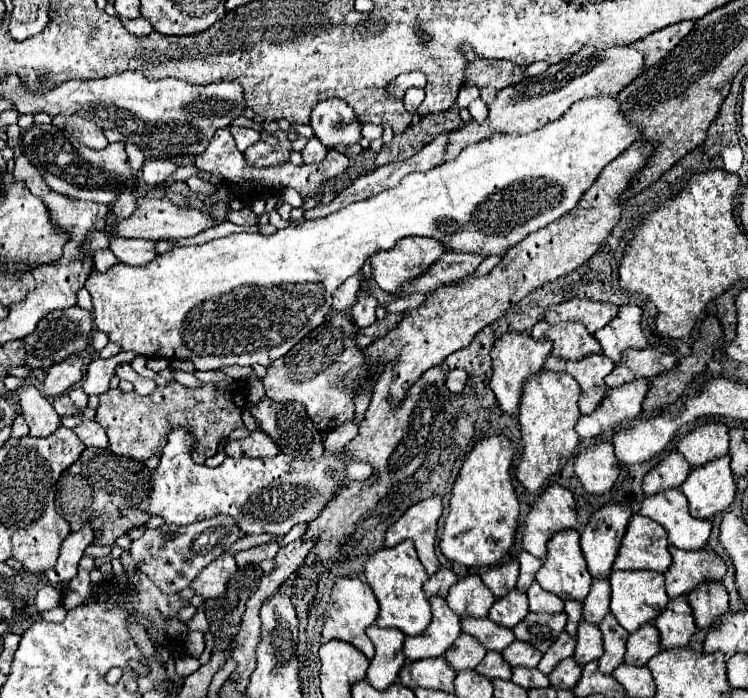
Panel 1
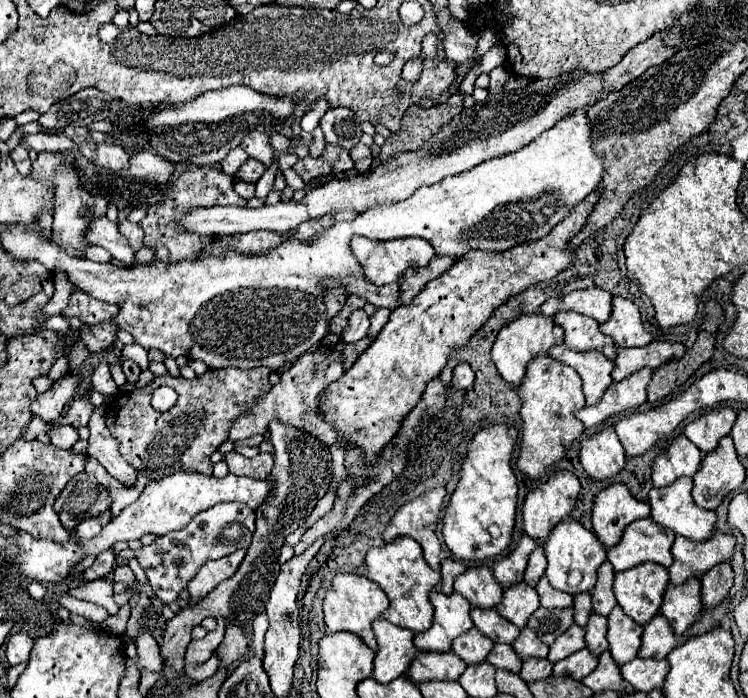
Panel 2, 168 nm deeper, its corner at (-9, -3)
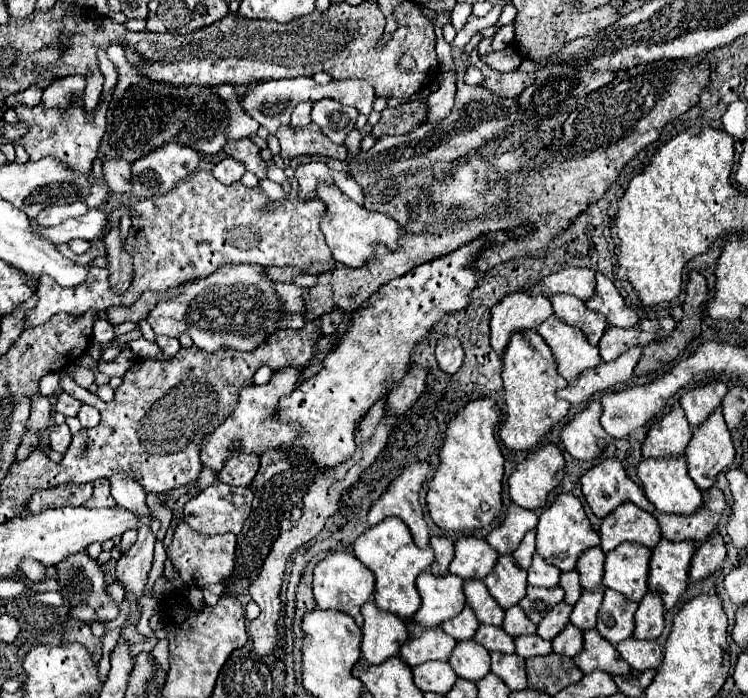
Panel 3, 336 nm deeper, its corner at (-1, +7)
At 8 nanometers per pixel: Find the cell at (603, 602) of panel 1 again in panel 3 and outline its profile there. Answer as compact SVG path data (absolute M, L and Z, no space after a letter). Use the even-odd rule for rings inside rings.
M591 548L587 552L583 552L579 556L577 562L577 572L581 576L581 586L587 590L593 590L597 586L601 586L601 578L603 578L603 562L605 562L605 554L603 550Z

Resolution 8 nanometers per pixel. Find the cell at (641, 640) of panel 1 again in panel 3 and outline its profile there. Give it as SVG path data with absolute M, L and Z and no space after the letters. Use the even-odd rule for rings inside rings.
M647 592L643 600L639 602L639 608L635 612L635 632L633 636L639 640L649 640L649 638L659 638L659 634L665 628L663 620L665 608L663 600L655 592Z

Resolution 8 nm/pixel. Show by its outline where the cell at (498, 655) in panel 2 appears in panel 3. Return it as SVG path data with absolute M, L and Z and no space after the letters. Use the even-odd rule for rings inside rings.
M481 624L477 634L475 634L475 640L485 646L489 652L497 650L497 652L503 652L503 654L511 654L515 652L515 644L513 644L513 638L501 628L501 626L487 626L487 624Z

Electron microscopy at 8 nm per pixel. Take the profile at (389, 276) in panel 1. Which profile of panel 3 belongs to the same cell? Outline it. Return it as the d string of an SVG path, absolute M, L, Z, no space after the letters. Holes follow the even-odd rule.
M319 184L317 186L317 198L323 200L325 204L325 212L321 218L321 232L327 240L327 246L333 254L333 258L345 266L363 266L365 262L369 262L375 254L375 246L383 242L389 248L397 246L397 240L407 234L397 222L393 222L393 218L381 214L381 212L369 212L363 206L355 204L349 196L345 196L337 186L333 184Z

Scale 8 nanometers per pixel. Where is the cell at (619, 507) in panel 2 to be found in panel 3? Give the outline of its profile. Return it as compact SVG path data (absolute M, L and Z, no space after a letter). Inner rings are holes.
M607 458L589 468L581 478L581 486L585 500L599 518L605 518L623 502L647 502L643 490L627 478L627 472L617 458Z

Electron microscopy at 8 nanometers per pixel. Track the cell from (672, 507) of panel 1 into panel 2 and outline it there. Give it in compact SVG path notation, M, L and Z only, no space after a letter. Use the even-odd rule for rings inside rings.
M679 478L675 484L667 486L667 488L651 488L649 492L649 504L651 504L651 518L663 526L673 530L679 536L685 536L693 542L705 542L713 536L715 530L715 522L717 516L711 510L703 510L699 506L695 506L693 498L691 498L691 490L693 490L693 480L691 478Z

